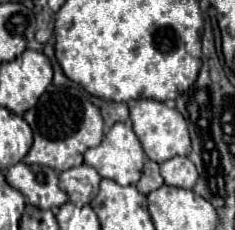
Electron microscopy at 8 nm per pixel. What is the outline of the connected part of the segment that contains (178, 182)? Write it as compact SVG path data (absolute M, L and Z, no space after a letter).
M188 157L168 159L166 163L160 165L160 173L162 173L166 185L174 185L174 187L182 187L182 189L194 189L194 183L198 179L198 171Z

